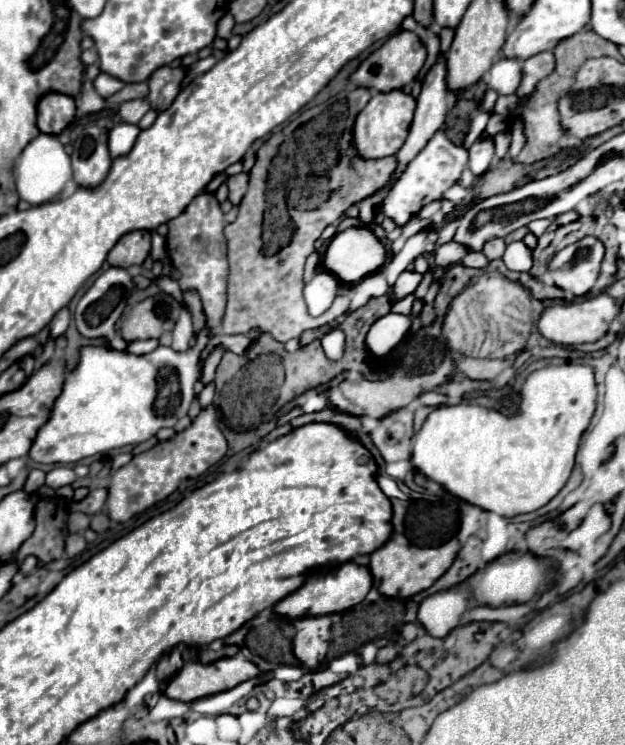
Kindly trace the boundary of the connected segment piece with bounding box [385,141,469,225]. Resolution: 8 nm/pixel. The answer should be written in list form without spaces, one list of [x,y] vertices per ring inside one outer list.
[[[449,141],[449,159],[439,159],[435,163],[409,163],[397,183],[393,183],[389,195],[385,197],[385,217],[391,217],[397,225],[405,225],[413,215],[419,213],[427,203],[441,199],[443,191],[455,185],[467,165],[469,153],[465,147],[457,147]]]

